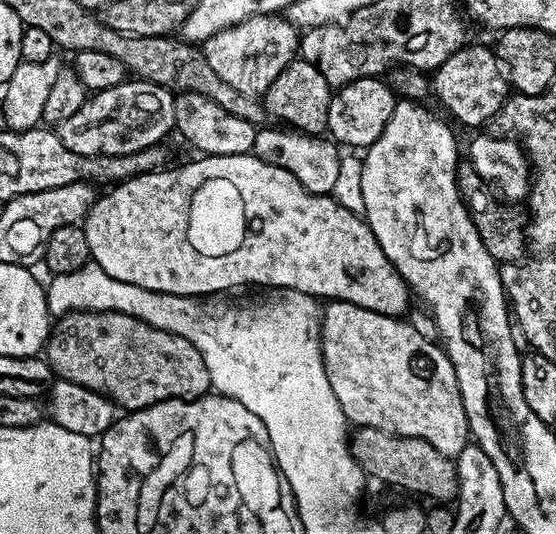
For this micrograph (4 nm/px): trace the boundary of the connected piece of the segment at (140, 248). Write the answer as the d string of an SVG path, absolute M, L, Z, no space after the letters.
M254 153L237 156L196 157L196 162L187 162L184 166L172 165L170 168L155 170L151 174L139 174L125 182L112 185L108 194L103 193L96 199L87 217L81 225L85 232L85 240L89 244L90 261L97 263L113 280L125 280L125 284L137 284L140 288L149 288L152 292L169 292L173 296L189 296L203 298L207 294L219 294L222 290L231 290L234 286L275 286L279 290L296 290L320 300L348 302L361 308L369 308L373 312L381 312L390 318L406 315L407 305L413 302L413 294L407 282L397 272L397 268L381 252L381 244L377 244L377 236L368 228L360 215L349 212L349 208L341 205L336 198L326 194L310 194L303 185L285 168L277 168L273 164L265 164L265 160L255 157Z

